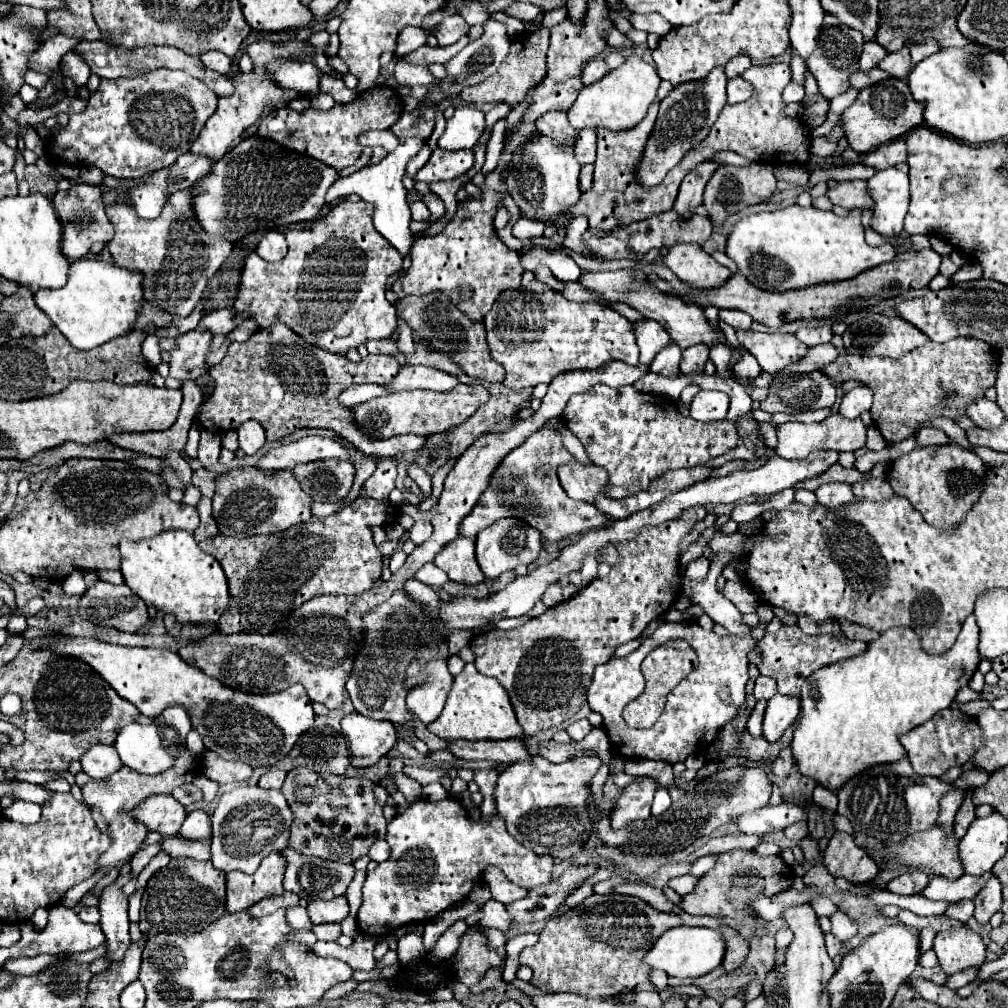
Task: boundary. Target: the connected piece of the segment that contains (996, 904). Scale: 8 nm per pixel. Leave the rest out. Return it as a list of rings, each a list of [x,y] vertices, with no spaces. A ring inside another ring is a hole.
[[[992,878],[990,882],[986,882],[986,886],[976,894],[974,898],[976,910],[974,910],[974,918],[980,924],[986,924],[992,914],[996,914],[1002,906],[1002,892],[1000,892],[1000,882],[996,878]]]

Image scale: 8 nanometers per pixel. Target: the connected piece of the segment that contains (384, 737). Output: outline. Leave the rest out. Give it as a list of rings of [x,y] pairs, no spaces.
[[[358,712],[342,720],[342,732],[350,746],[350,762],[356,768],[374,766],[396,744],[396,728],[392,722],[378,722]]]

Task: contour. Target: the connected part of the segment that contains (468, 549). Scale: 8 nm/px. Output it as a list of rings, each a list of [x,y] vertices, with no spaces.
[[[458,536],[448,546],[444,546],[444,550],[440,550],[434,564],[442,568],[452,582],[460,584],[484,582],[484,574],[474,556],[474,542],[476,542],[474,538]]]

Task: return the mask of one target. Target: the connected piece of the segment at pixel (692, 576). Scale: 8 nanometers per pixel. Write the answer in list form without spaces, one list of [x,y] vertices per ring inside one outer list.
[[[702,556],[702,558],[698,558],[698,560],[694,560],[694,562],[690,562],[688,566],[686,566],[686,570],[684,570],[684,576],[688,578],[688,580],[704,580],[706,578],[706,574],[708,574],[708,560]]]

